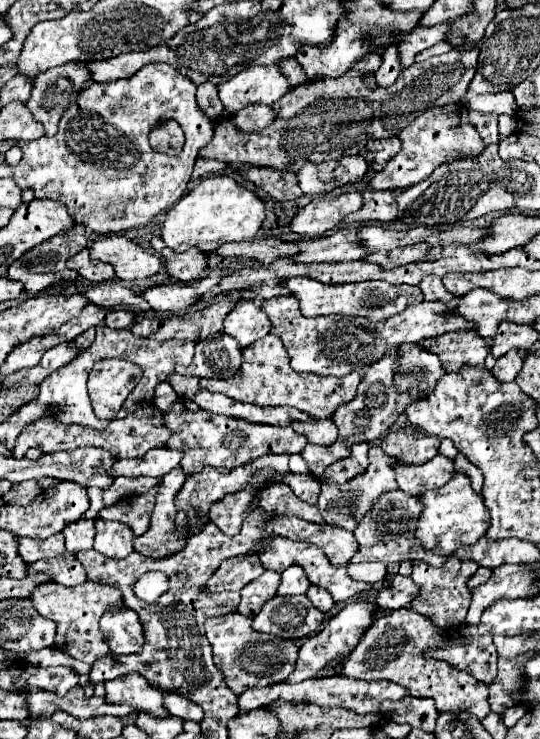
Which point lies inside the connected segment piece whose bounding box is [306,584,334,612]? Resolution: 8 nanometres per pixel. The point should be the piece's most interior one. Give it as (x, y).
(320, 598)

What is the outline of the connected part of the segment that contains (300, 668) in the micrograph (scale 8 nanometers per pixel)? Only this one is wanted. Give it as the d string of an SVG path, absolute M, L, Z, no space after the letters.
M366 600L348 602L342 610L338 610L336 616L332 616L326 622L326 626L324 626L324 630L320 634L308 636L304 640L304 644L300 646L300 652L298 652L298 666L296 666L294 674L290 674L288 682L302 682L306 678L314 678L320 670L324 670L332 662L342 664L352 654L352 650L360 642L366 628L374 622L374 618L376 618L376 604L366 602Z

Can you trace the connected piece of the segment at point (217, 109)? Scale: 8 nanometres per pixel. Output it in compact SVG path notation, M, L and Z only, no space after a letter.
M202 84L198 94L196 94L196 102L198 102L200 112L204 112L210 118L220 116L222 108L224 108L222 102L218 100L218 90L216 90L214 84Z

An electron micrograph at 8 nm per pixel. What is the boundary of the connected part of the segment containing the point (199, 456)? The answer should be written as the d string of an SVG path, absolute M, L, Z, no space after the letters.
M178 400L176 404L172 404L164 412L164 422L172 430L168 448L184 452L180 466L182 470L186 470L186 474L194 474L204 466L226 466L224 462L230 462L230 466L236 468L264 454L294 454L302 452L302 448L306 446L306 438L290 430L290 426L264 426L246 422L242 418L210 414L192 400Z

